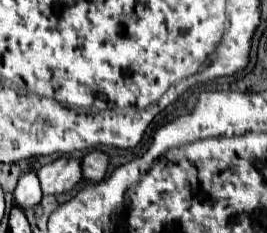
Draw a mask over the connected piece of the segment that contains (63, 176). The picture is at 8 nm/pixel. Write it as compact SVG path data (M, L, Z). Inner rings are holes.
M56 159L54 163L44 165L38 171L40 187L44 195L60 195L70 191L80 179L80 161L78 159Z

